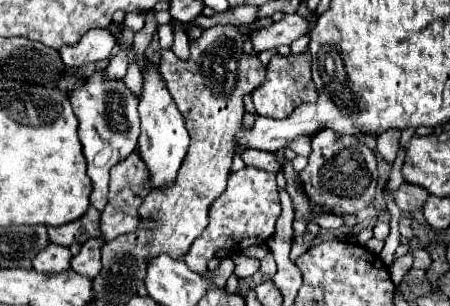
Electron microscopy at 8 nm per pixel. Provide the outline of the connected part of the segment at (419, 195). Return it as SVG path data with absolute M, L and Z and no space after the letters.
M402 184L398 190L392 192L392 198L402 212L416 212L422 210L424 202L428 200L428 192L414 184Z

